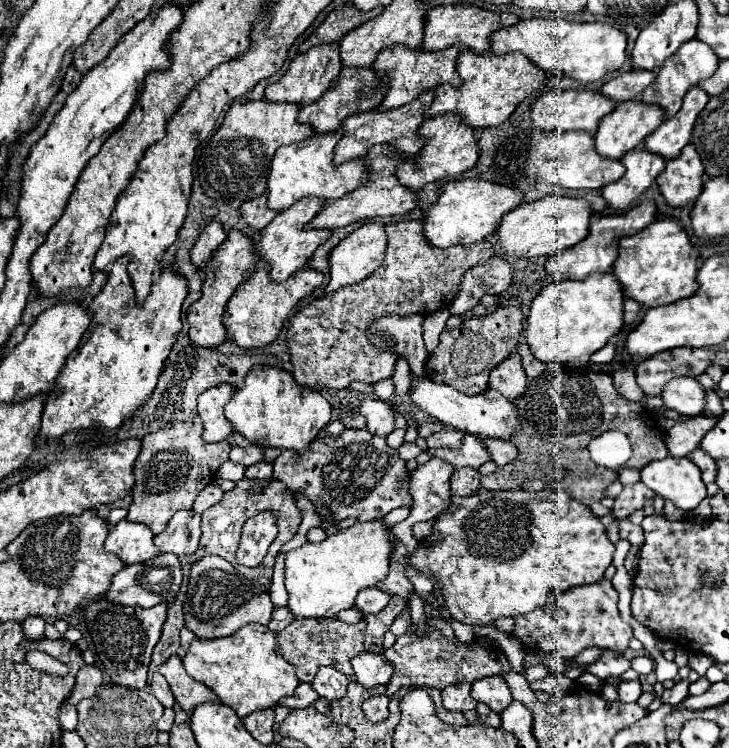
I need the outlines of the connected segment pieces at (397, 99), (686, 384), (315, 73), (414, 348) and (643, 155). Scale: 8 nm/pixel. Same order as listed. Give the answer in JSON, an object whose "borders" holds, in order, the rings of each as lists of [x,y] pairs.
{"borders":[[[[402,45],[388,47],[386,51],[380,51],[372,67],[376,69],[376,73],[384,81],[384,85],[388,85],[388,93],[386,93],[386,97],[378,109],[386,111],[386,109],[396,109],[400,105],[406,105],[406,103],[414,101],[414,97],[418,97],[420,93],[430,91],[440,83],[452,83],[458,87],[462,83],[458,71],[456,71],[458,55],[460,55],[460,45],[452,45],[444,51],[406,49]]],[[[678,377],[672,379],[666,385],[666,391],[662,391],[664,407],[678,411],[684,417],[700,415],[706,407],[704,387],[694,377]]],[[[330,43],[330,45],[316,45],[312,47],[310,51],[306,53],[300,53],[298,57],[292,59],[290,63],[290,69],[286,71],[286,75],[268,85],[266,87],[266,99],[268,101],[276,101],[276,103],[300,103],[300,105],[306,105],[306,103],[314,103],[316,99],[320,99],[324,95],[326,89],[330,89],[332,81],[338,77],[340,69],[342,69],[342,59],[340,59],[340,51],[338,51],[338,43]]],[[[422,315],[378,317],[366,333],[374,347],[384,351],[390,349],[408,361],[414,375],[424,375],[424,361],[428,353],[422,341]]],[[[636,147],[622,157],[622,165],[626,167],[624,177],[602,189],[604,199],[620,211],[628,209],[656,181],[666,167],[666,159],[644,147]]]]}

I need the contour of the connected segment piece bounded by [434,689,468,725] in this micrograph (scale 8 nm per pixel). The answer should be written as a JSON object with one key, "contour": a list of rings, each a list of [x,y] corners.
{"contour":[[[434,689],[434,709],[436,709],[436,715],[442,719],[442,723],[448,723],[448,725],[466,725],[468,723],[460,711],[448,711],[442,707],[438,689]]]}

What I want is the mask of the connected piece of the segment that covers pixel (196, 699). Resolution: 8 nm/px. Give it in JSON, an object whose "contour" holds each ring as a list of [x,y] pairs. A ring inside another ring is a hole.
{"contour":[[[174,655],[172,659],[168,659],[164,665],[158,667],[158,673],[162,673],[178,701],[178,705],[186,711],[192,713],[194,707],[198,707],[200,703],[216,703],[218,697],[214,695],[214,691],[210,691],[208,687],[204,687],[204,683],[194,681],[182,667],[182,659],[178,655]]]}

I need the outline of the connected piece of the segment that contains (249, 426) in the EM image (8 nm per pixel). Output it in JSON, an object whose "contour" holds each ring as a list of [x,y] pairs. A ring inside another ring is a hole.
{"contour":[[[256,365],[246,375],[244,387],[226,403],[224,415],[238,433],[262,449],[278,447],[306,451],[306,447],[318,437],[320,429],[328,425],[330,403],[318,391],[298,385],[292,373],[278,367]]]}

